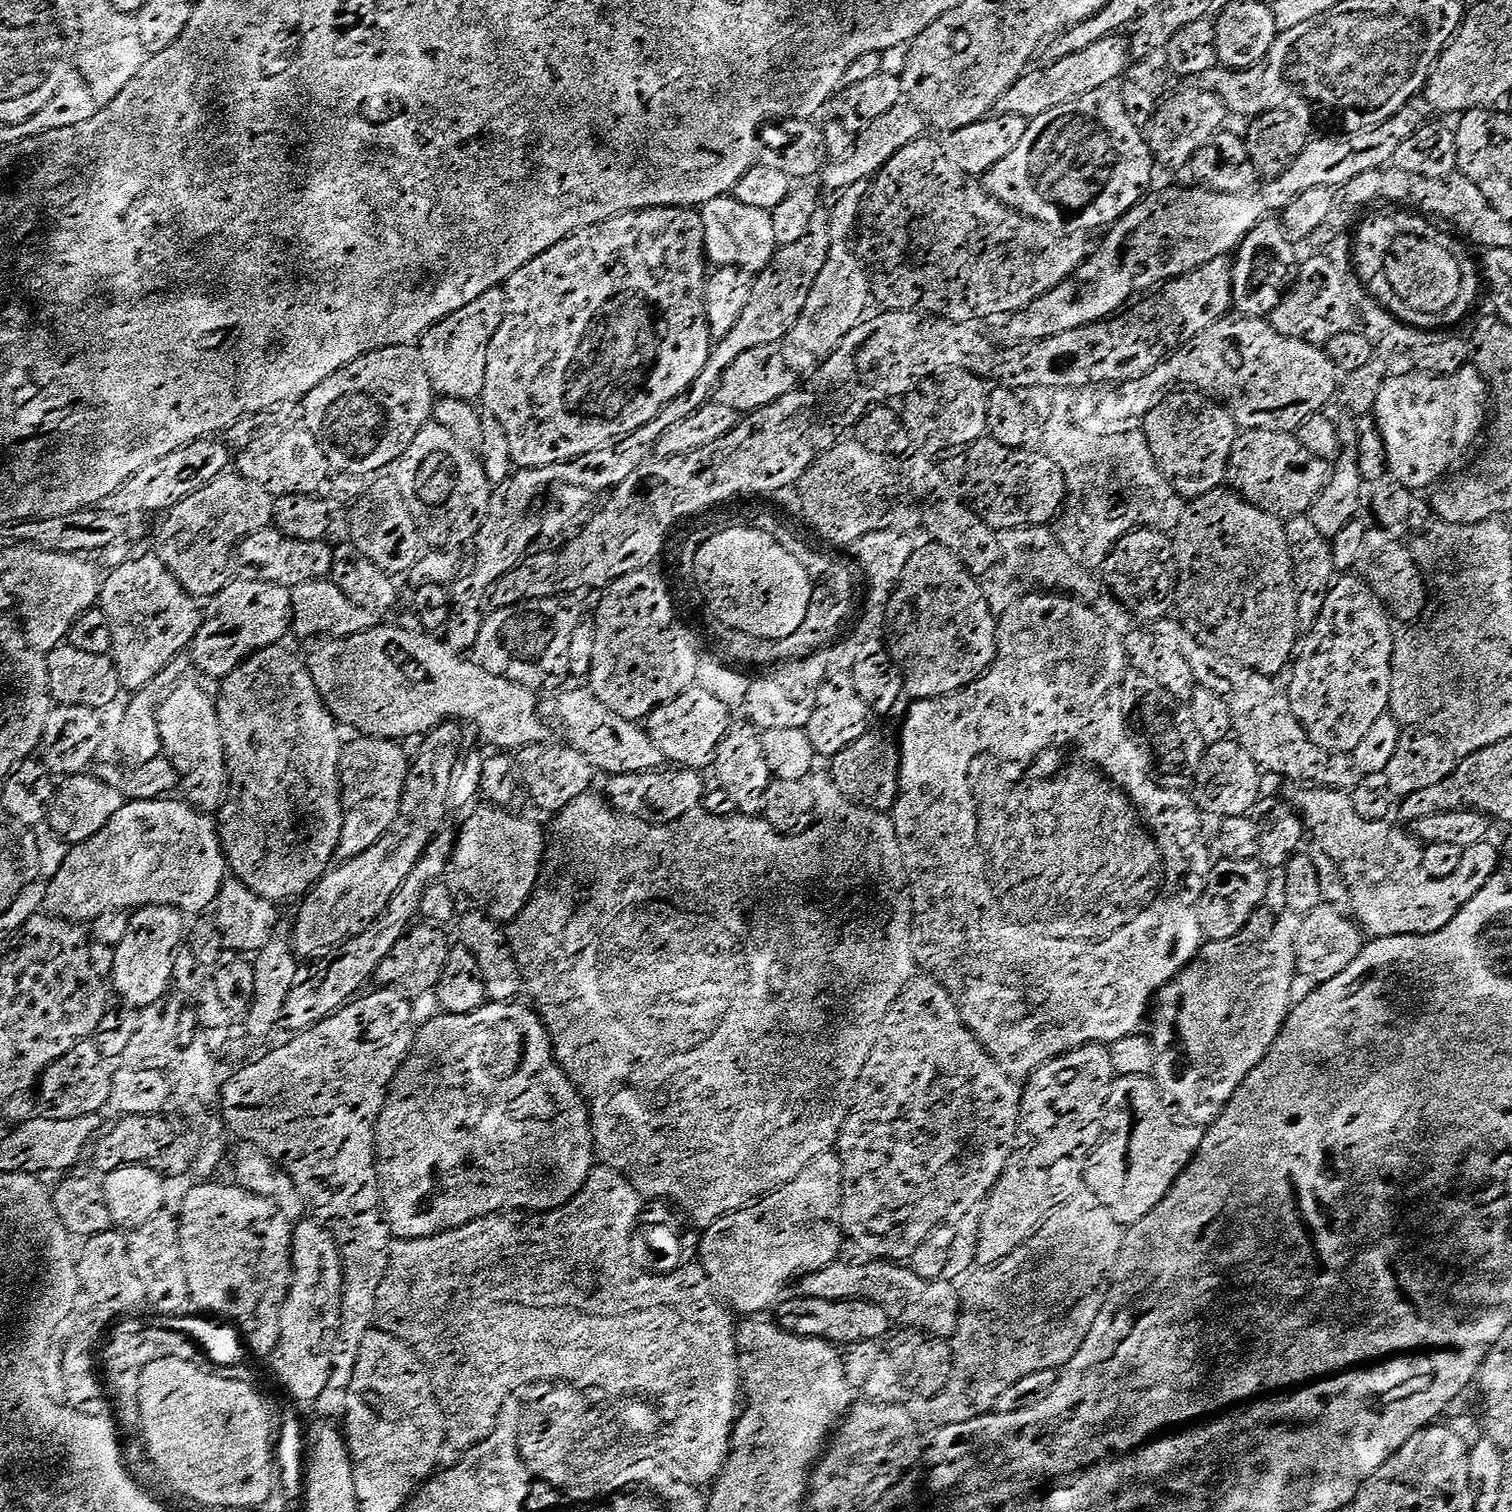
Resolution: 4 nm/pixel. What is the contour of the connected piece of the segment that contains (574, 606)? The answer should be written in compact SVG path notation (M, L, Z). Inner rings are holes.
M572 594L547 596L541 600L527 600L518 606L489 611L476 639L476 663L490 674L533 690L559 689L559 684L570 676L570 638L574 638L574 626L578 626L582 615L576 600L579 599Z

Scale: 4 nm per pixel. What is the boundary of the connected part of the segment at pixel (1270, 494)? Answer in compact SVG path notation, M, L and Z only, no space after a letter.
M1244 430L1237 435L1234 450L1228 459L1227 483L1241 500L1246 500L1258 510L1287 522L1293 516L1303 516L1312 507L1318 494L1328 484L1329 461L1318 458L1298 442L1291 432L1274 430Z

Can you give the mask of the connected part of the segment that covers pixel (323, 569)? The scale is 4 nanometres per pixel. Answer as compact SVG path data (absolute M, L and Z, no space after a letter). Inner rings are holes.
M269 526L250 534L246 539L236 545L236 551L232 553L231 571L242 580L257 580L258 582L270 582L286 589L302 586L302 582L322 580L330 572L330 548L324 540L295 540L284 536L280 529Z

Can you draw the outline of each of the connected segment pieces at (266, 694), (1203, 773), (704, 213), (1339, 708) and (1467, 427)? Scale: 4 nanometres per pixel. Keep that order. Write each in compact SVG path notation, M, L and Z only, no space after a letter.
M273 646L271 648L260 649L260 651L242 661L229 676L225 676L223 680L219 681L218 688L220 688L220 696L217 695L215 697L216 713L220 719L220 729L224 735L224 756L228 759L228 794L224 801L224 807L221 808L218 813L218 831L220 834L220 842L224 846L224 854L228 861L231 875L235 877L235 879L241 880L250 890L254 890L254 894L258 894L261 901L264 902L267 902L267 900L288 900L291 896L296 896L295 898L303 897L309 889L316 885L321 876L329 871L330 865L333 863L333 861L331 862L332 856L334 860L340 846L340 831L342 830L344 811L340 805L340 753L342 751L342 739L340 740L339 730L341 731L341 729L338 727L338 721L336 717L332 715L332 711L324 705L324 699L318 694L318 690L312 681L312 673L308 671L307 663L305 663L303 659L300 661L298 657L291 656L291 654L284 649L284 646Z
M1229 738L1217 744L1207 745L1205 754L1200 760L1200 768L1194 781L1194 803L1201 813L1223 818L1226 816L1246 816L1256 801L1261 799L1261 769L1256 767L1254 758L1235 739Z
M732 195L719 196L706 202L699 209L704 234L702 248L708 251L713 265L722 268L742 268L745 272L758 274L776 255L772 214L755 206L742 206Z
M1344 574L1333 583L1328 591L1326 606L1322 606L1322 614L1318 614L1314 626L1307 629L1299 641L1290 668L1292 681L1286 684L1290 715L1303 726L1314 746L1351 754L1358 742L1362 742L1365 734L1374 727L1374 722L1389 711L1392 651L1396 645L1392 627L1393 621L1384 604L1359 575Z
M1475 366L1445 376L1415 370L1408 370L1405 376L1389 375L1382 390L1378 390L1374 409L1374 423L1384 443L1387 475L1392 475L1402 488L1425 490L1439 485L1471 450L1489 420L1490 389Z

